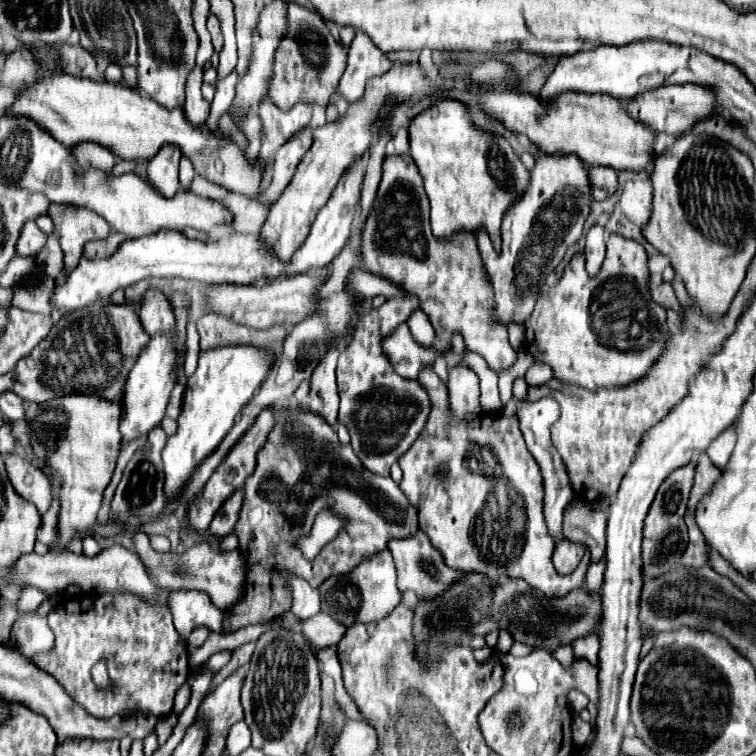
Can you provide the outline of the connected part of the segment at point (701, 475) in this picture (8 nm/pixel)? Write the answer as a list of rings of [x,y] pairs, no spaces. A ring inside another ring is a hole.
[[[700,453],[696,459],[696,477],[694,477],[694,507],[700,501],[702,493],[708,493],[712,489],[712,485],[718,481],[720,477],[720,469],[712,465],[712,461],[708,459],[706,453]]]

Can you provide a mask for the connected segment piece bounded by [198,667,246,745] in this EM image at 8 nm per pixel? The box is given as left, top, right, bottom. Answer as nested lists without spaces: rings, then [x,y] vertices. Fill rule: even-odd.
[[[238,667],[214,691],[210,691],[204,697],[198,709],[198,719],[206,721],[208,725],[206,745],[224,745],[228,737],[228,729],[240,719],[244,719],[244,711],[240,703],[240,689],[244,677],[246,677],[244,667]]]

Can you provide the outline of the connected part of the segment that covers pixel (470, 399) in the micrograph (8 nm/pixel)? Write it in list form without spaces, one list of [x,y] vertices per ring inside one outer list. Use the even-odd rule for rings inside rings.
[[[458,365],[458,367],[450,369],[448,393],[450,393],[450,409],[458,419],[470,421],[482,413],[480,401],[478,401],[478,397],[480,397],[478,375],[470,367]]]

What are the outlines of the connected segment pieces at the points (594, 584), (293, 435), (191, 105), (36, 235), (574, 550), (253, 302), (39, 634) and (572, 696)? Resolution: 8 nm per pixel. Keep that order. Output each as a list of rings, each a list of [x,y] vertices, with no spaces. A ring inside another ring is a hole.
[[[604,561],[600,563],[590,563],[588,565],[588,571],[586,571],[586,587],[592,591],[600,589],[602,587],[602,581],[604,581]]]
[[[296,405],[290,409],[276,407],[274,417],[274,429],[270,429],[266,445],[262,445],[262,449],[258,451],[256,469],[244,483],[244,501],[234,525],[234,533],[238,537],[238,551],[246,559],[246,587],[242,599],[228,609],[228,615],[222,621],[222,633],[234,633],[240,627],[268,623],[286,615],[292,607],[288,573],[306,579],[312,587],[318,587],[330,575],[350,573],[350,569],[354,569],[362,561],[362,557],[370,557],[386,549],[386,543],[390,539],[404,539],[418,531],[418,509],[406,499],[400,487],[390,477],[378,477],[364,469],[352,447],[342,445],[334,429],[320,415],[310,413],[308,407]],[[328,507],[338,513],[338,517],[346,517],[346,525],[342,527],[342,533],[338,533],[338,537],[320,551],[316,559],[308,561],[296,547],[296,541],[298,537],[306,537],[306,533],[310,533],[316,513]]]
[[[202,73],[190,75],[190,81],[186,85],[186,99],[184,99],[182,111],[184,111],[186,121],[192,127],[206,125],[206,121],[210,117],[210,103],[202,97],[200,85],[202,85]]]
[[[28,221],[20,231],[20,239],[16,243],[16,253],[22,257],[34,257],[34,255],[38,255],[38,251],[42,249],[44,243],[46,243],[46,235],[36,227],[34,221]]]
[[[560,541],[554,547],[554,555],[552,555],[552,565],[560,575],[570,575],[578,563],[584,557],[584,549],[582,545],[570,545],[570,541]]]
[[[296,275],[272,283],[258,283],[258,285],[208,285],[206,297],[212,305],[212,311],[218,315],[226,315],[234,323],[266,329],[272,325],[294,325],[302,321],[310,311],[314,311],[316,303],[310,295],[322,285],[320,277],[312,275]]]
[[[26,611],[16,617],[10,641],[22,655],[34,655],[38,651],[50,651],[54,635],[46,623],[46,617]]]
[[[572,689],[568,694],[568,705],[574,715],[578,715],[588,705],[588,702],[588,697],[578,690]]]

